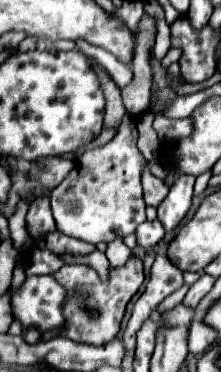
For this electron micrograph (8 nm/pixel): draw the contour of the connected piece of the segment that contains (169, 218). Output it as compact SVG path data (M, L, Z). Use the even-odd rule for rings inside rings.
M181 174L175 180L175 184L169 186L169 194L165 196L163 204L159 204L157 218L163 222L167 232L171 232L189 212L193 198L193 184L195 184L195 176Z

